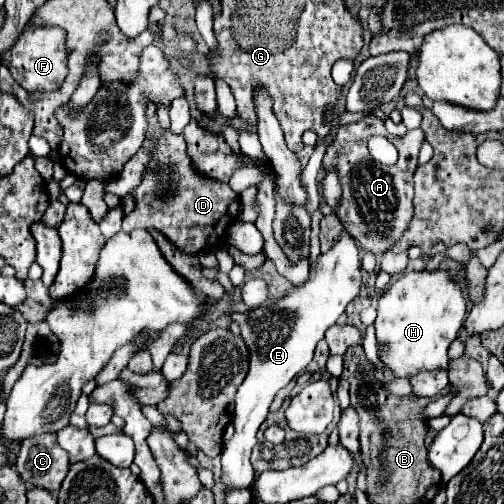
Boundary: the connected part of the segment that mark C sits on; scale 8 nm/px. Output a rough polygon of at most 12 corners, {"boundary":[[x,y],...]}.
{"boundary":[[56,433],[24,439],[16,469],[52,493],[68,473]]}

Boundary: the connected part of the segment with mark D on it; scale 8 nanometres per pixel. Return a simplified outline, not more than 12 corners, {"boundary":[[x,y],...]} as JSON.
{"boundary":[[148,103],[150,163],[122,231],[196,255],[226,243],[240,195],[188,159]]}

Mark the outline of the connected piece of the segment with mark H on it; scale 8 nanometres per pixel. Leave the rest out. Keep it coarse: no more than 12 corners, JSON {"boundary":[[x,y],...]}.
{"boundary":[[414,269],[378,299],[396,377],[446,369],[466,317],[448,269]]}

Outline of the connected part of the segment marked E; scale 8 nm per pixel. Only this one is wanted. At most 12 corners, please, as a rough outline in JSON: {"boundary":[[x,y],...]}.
{"boundary":[[340,241],[270,307],[234,313],[248,347],[222,483],[250,487],[276,393],[360,291]]}

